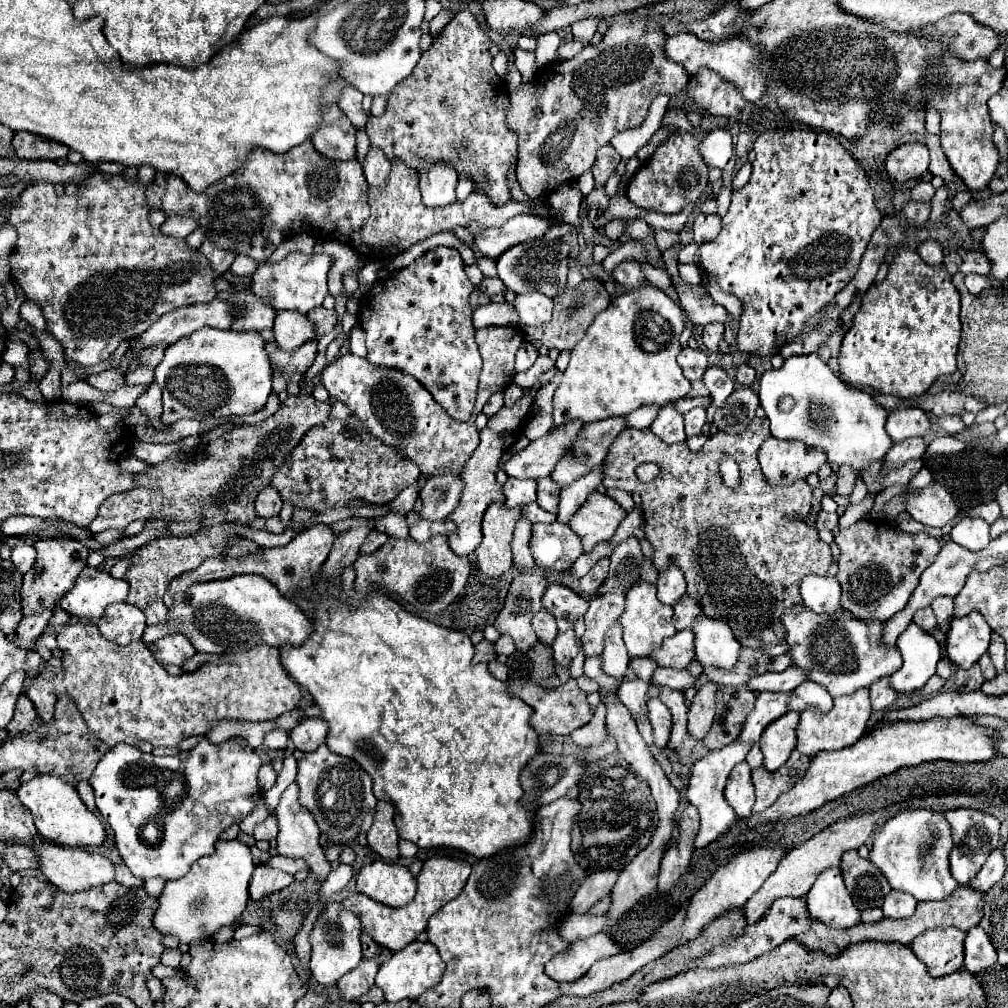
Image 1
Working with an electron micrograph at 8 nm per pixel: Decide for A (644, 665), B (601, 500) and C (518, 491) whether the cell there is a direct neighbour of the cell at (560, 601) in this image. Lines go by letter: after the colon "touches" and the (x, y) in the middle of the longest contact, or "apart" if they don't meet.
A: apart
B: apart
C: apart

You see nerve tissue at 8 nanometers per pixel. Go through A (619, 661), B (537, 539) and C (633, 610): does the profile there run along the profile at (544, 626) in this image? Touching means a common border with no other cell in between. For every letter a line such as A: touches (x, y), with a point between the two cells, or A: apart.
A: apart
B: apart
C: apart

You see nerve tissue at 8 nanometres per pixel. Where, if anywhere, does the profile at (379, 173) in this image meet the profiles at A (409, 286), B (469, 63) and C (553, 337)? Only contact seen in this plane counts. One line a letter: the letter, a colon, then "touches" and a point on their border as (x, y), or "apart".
A: apart
B: touches (381, 152)
C: apart

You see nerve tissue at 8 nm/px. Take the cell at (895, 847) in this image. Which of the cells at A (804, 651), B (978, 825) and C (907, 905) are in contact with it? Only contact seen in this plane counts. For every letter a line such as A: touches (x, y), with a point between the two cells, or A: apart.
A: apart
B: touches (951, 848)
C: touches (906, 892)

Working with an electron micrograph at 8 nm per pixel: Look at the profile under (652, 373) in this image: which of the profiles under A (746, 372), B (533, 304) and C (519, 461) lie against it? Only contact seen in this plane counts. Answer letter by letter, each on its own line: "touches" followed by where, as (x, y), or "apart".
A: apart
B: apart
C: touches (572, 420)

